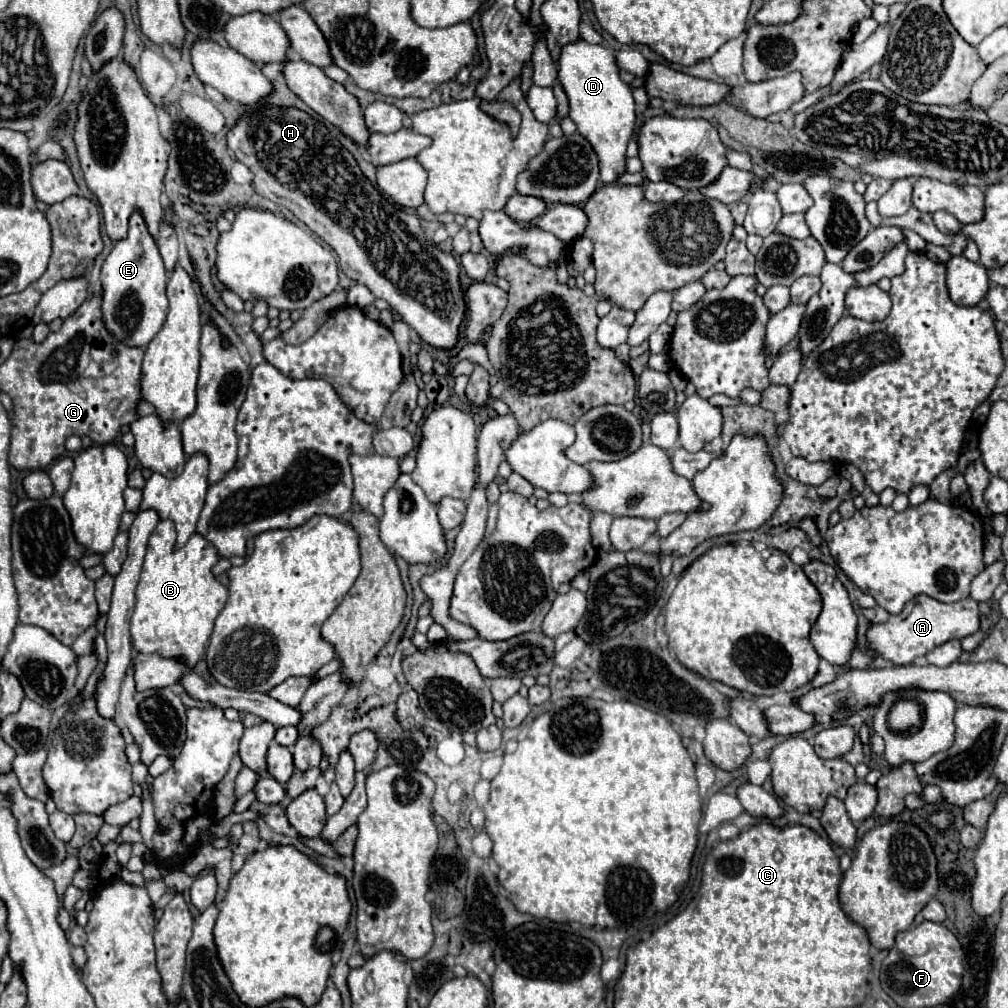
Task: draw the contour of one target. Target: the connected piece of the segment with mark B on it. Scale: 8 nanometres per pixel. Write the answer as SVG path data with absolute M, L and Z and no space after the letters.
M159 521L149 537L137 585L137 605L131 617L131 643L137 653L157 653L193 669L205 657L205 645L213 633L213 623L227 603L227 587L211 573L219 555L207 539L195 533L185 547L175 551L173 545L175 525L171 521Z

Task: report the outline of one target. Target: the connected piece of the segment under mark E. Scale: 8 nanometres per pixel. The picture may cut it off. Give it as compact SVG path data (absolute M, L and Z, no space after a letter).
M137 211L131 215L127 239L117 241L107 255L101 267L101 283L101 311L107 331L127 347L147 347L147 343L161 331L167 317L167 273L155 239L149 235L143 217Z

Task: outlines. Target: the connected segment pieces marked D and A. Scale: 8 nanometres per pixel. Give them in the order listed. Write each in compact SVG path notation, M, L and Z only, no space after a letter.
M585 39L563 45L559 55L559 83L569 97L569 117L599 157L601 181L605 185L615 183L617 177L625 173L625 149L635 129L635 101L631 87L619 77L613 53L607 47L591 45Z
M929 595L913 597L899 615L891 615L885 623L873 623L867 629L869 649L895 665L911 665L917 657L927 655L935 647L951 641L963 639L979 631L979 607L971 597L957 603L939 603Z

